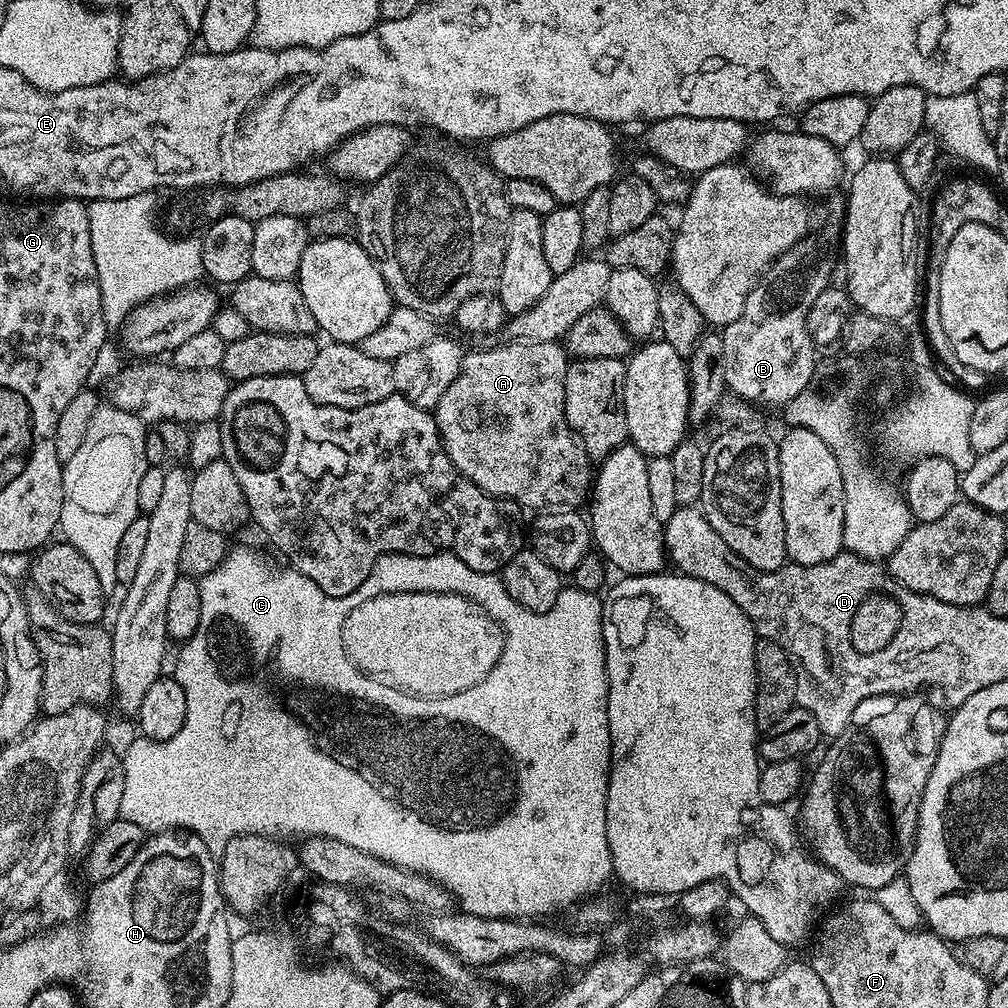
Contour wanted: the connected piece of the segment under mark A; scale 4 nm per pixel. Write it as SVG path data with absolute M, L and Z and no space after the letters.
M512 340L507 343L481 352L469 351L460 363L460 373L446 386L446 394L442 394L434 409L444 452L457 470L488 496L513 500L524 510L540 510L545 506L556 510L579 509L579 504L589 499L594 464L566 418L564 387L569 353L556 342Z

